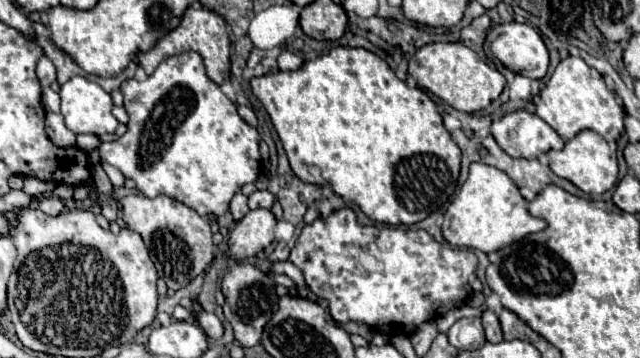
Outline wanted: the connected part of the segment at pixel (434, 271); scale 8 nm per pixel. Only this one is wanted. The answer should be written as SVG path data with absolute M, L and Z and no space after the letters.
M351 209L333 211L327 219L315 219L305 225L291 249L289 261L303 273L305 283L317 295L329 301L329 313L339 323L365 323L385 335L409 337L423 321L439 319L449 309L465 305L471 295L469 277L475 273L477 257L469 249L437 243L423 229L359 225Z

